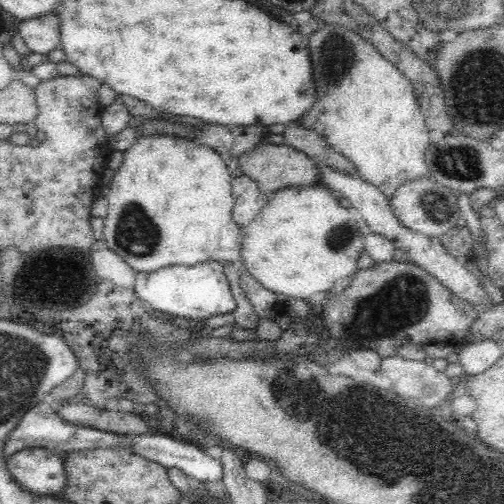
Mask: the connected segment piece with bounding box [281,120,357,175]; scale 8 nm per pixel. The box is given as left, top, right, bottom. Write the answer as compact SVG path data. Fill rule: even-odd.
M300 120L284 125L281 133L284 144L306 153L319 164L340 168L342 172L356 175L356 167L346 161L338 151L334 150L317 132L306 128Z

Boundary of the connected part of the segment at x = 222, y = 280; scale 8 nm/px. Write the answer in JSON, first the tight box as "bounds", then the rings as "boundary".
{"bounds":[135,261,236,318],"boundary":[[[208,261],[194,266],[167,266],[154,272],[136,273],[135,295],[156,310],[184,316],[184,318],[211,318],[233,312],[236,308],[229,280],[221,262]]]}

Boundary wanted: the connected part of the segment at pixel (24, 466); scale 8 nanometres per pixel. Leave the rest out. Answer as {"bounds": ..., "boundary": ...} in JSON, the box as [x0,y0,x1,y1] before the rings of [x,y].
{"bounds":[6,448,67,497],"boundary":[[[25,448],[8,456],[6,465],[14,480],[30,492],[60,497],[67,487],[64,456],[56,456],[54,450]]]}

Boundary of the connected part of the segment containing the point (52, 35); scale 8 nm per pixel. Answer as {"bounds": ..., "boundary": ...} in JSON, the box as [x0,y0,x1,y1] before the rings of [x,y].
{"bounds":[18,13,60,55],"boundary":[[[54,13],[24,20],[18,31],[30,53],[46,55],[57,49],[60,42],[58,17]]]}

